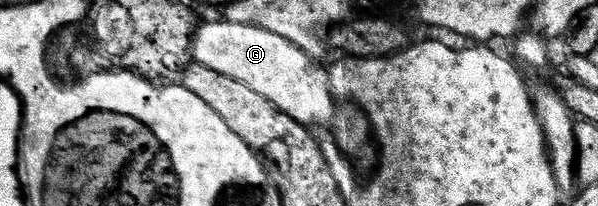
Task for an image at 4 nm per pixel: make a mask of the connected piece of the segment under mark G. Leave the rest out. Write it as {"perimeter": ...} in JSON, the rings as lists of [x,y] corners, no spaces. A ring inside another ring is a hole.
{"perimeter":[[[225,19],[199,24],[192,42],[192,57],[197,64],[212,67],[212,71],[220,71],[220,75],[228,75],[252,87],[252,91],[264,95],[268,103],[280,107],[284,115],[292,115],[292,119],[304,126],[330,125],[334,121],[333,140],[351,159],[372,145],[372,130],[366,114],[354,107],[342,107],[346,109],[338,113],[339,102],[330,90],[329,72],[321,69],[319,62],[300,47],[280,35],[272,35],[272,31]]]}

